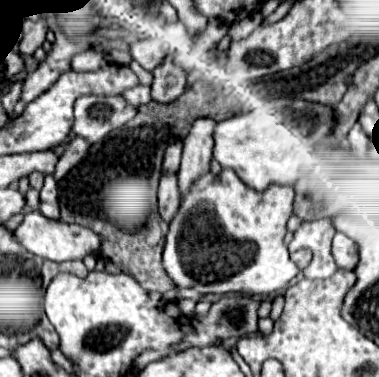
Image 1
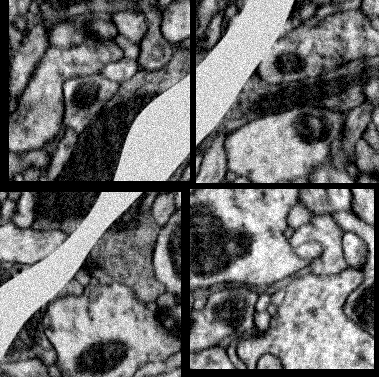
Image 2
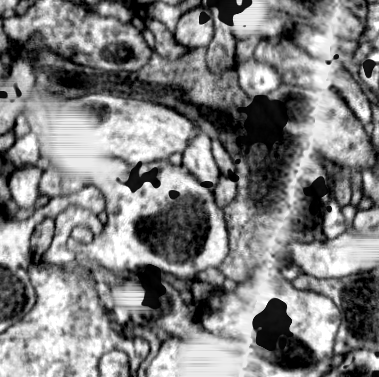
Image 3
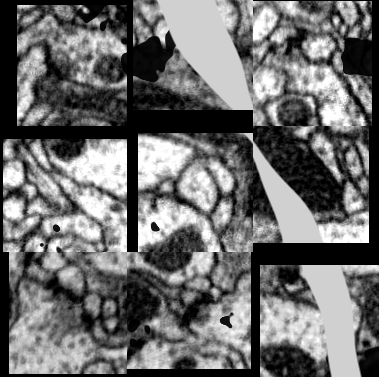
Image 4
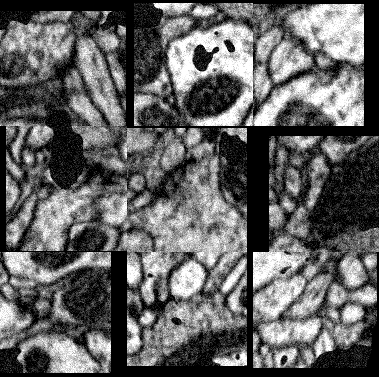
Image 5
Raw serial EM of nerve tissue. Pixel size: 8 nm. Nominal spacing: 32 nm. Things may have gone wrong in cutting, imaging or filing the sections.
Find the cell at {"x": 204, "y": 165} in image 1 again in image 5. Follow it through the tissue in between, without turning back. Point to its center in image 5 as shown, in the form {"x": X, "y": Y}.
{"x": 289, "y": 58}

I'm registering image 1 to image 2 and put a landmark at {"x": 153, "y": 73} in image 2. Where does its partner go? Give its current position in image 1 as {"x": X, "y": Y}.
{"x": 169, "y": 100}

